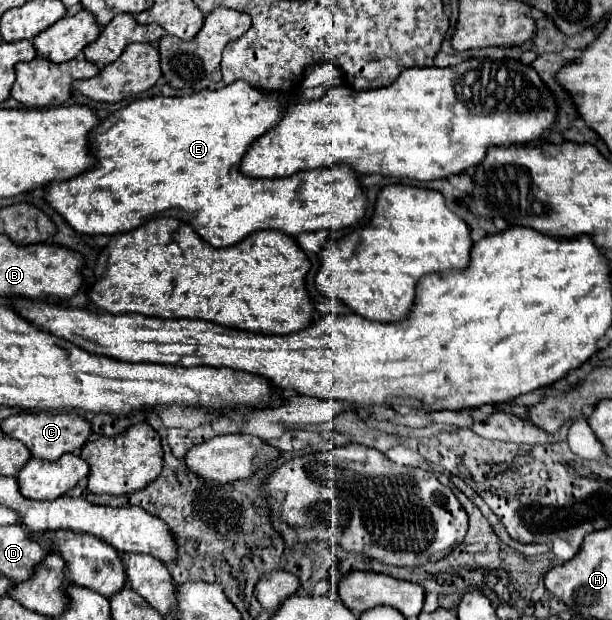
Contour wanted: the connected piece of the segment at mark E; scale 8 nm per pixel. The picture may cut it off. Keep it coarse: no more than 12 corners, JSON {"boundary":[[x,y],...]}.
{"boundary":[[234,82],[140,98],[44,186],[80,234],[174,216],[212,246],[342,230],[354,170],[248,178],[282,118]]}

